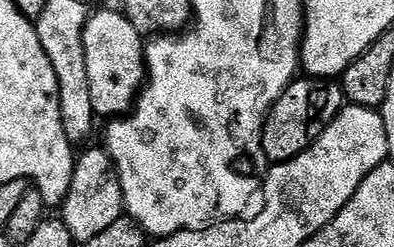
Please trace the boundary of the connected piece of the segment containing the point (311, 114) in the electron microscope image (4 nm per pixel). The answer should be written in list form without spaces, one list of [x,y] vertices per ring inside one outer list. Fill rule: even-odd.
[[[296,78],[291,81],[291,85],[285,89],[277,98],[275,105],[267,114],[267,119],[263,122],[263,149],[271,164],[280,164],[286,160],[297,158],[337,118],[337,114],[345,107],[345,97],[343,86],[335,78]]]

